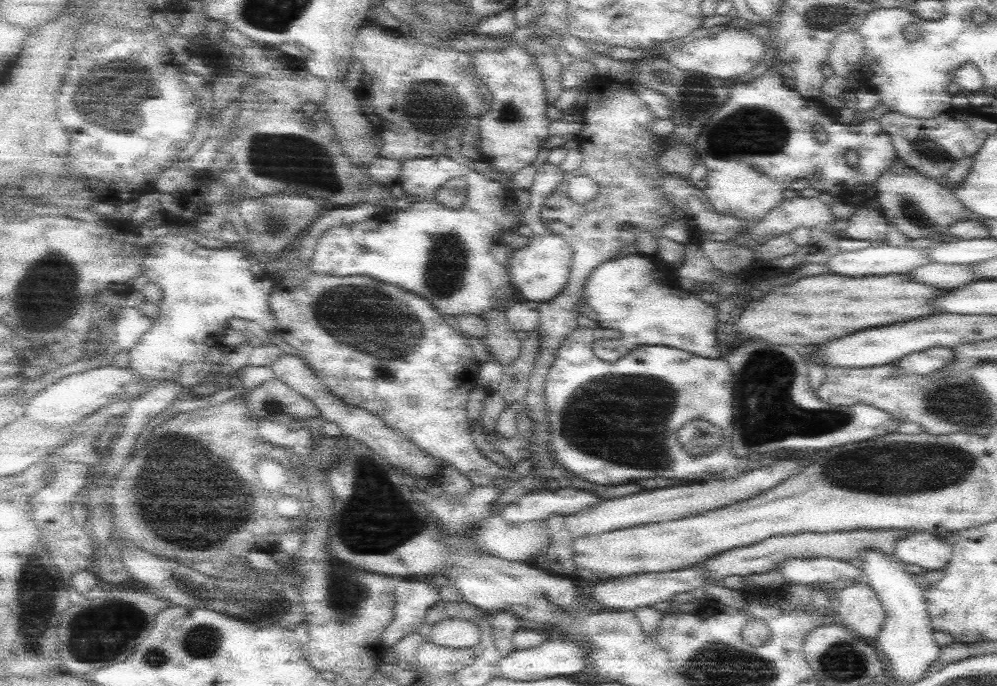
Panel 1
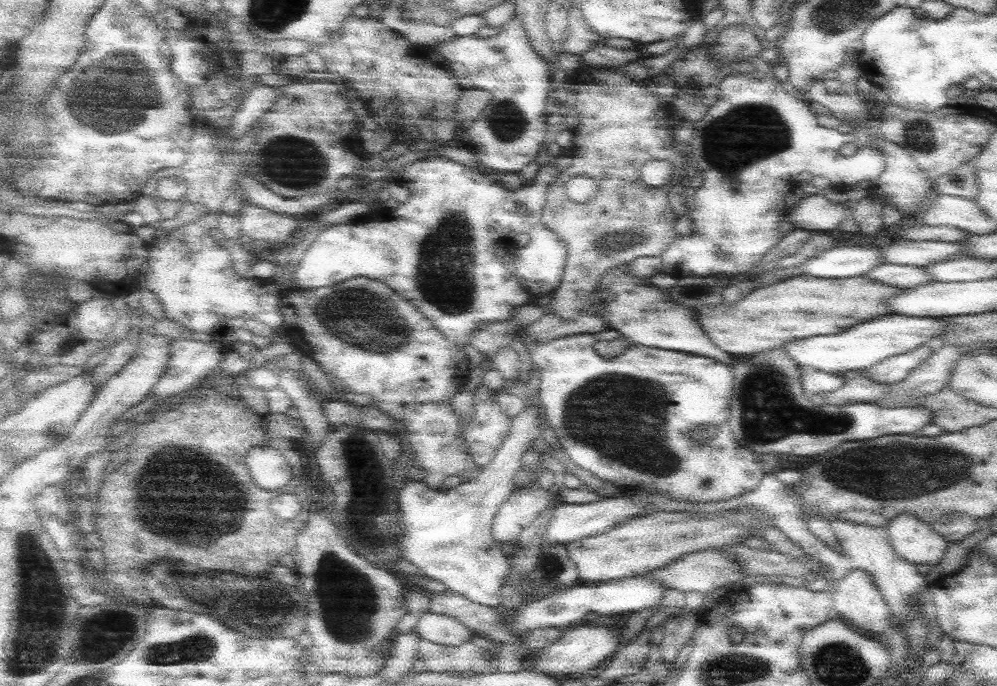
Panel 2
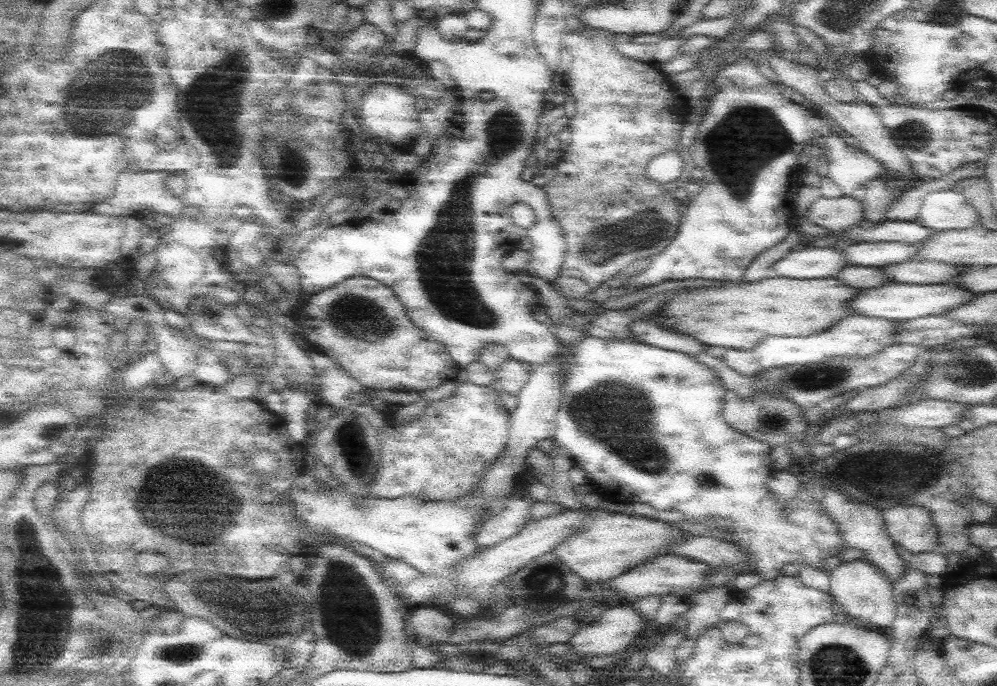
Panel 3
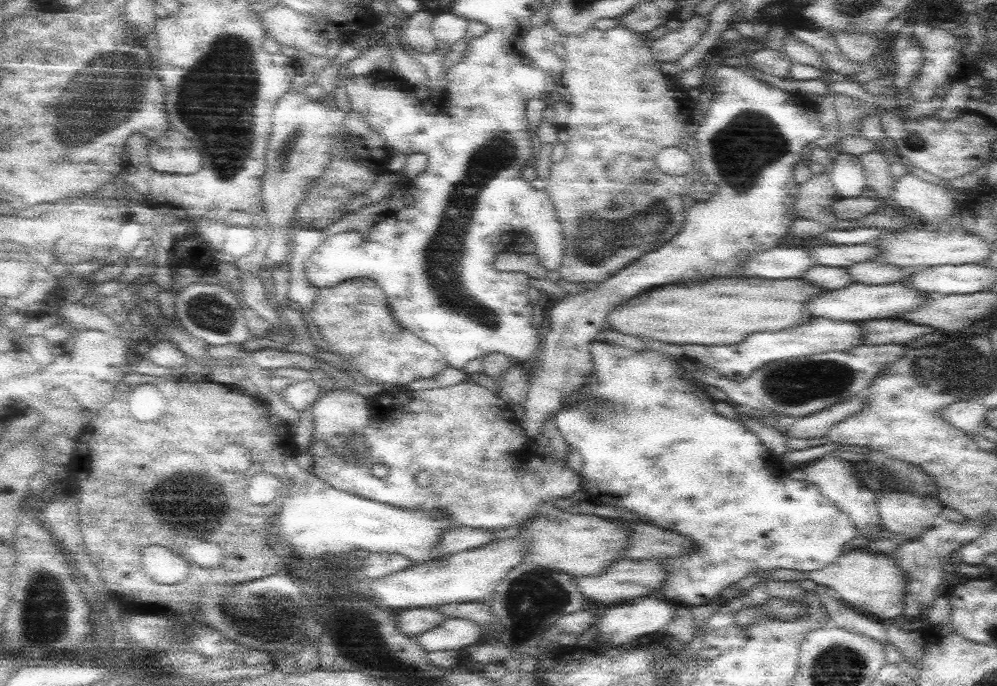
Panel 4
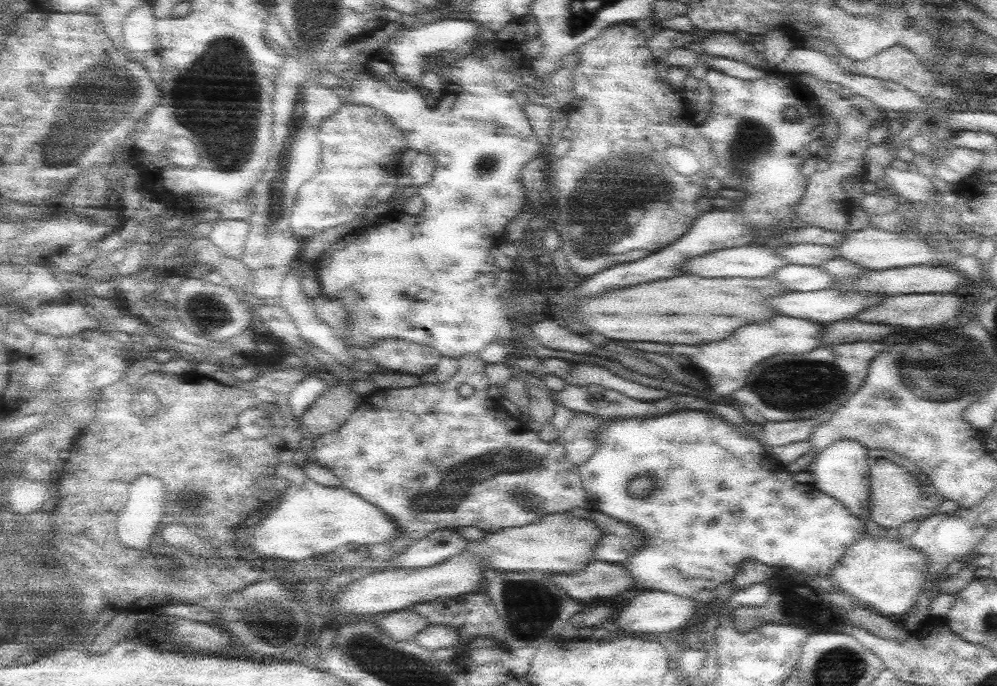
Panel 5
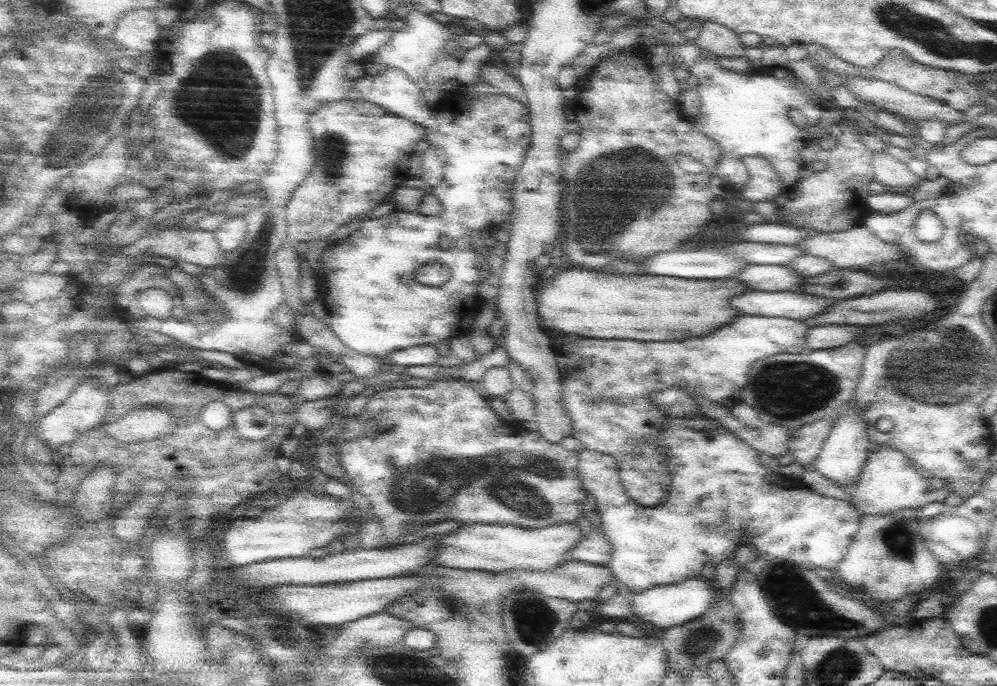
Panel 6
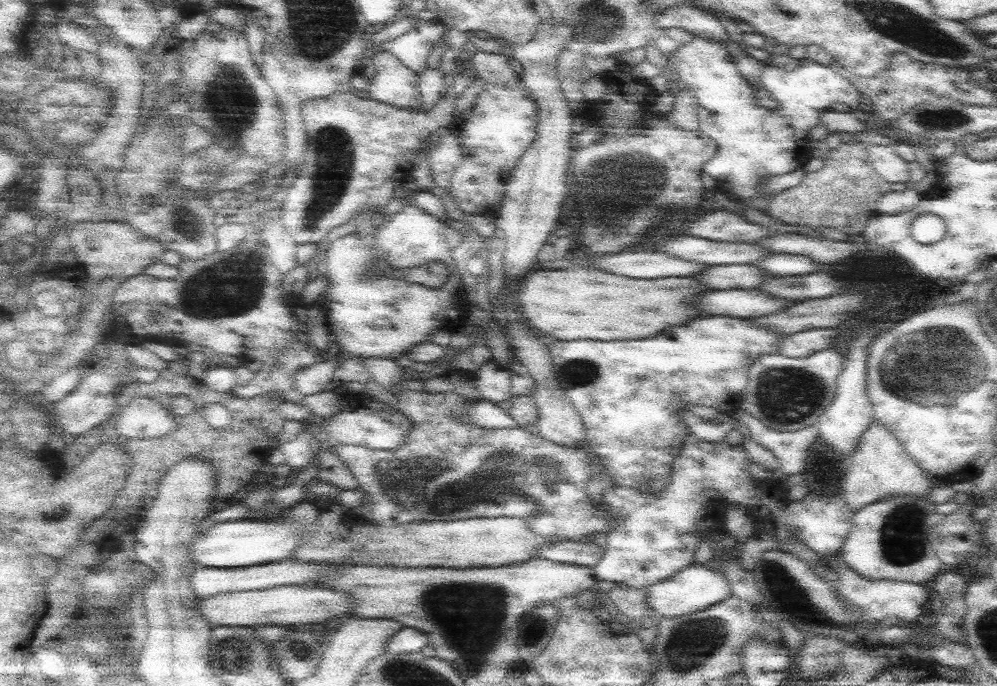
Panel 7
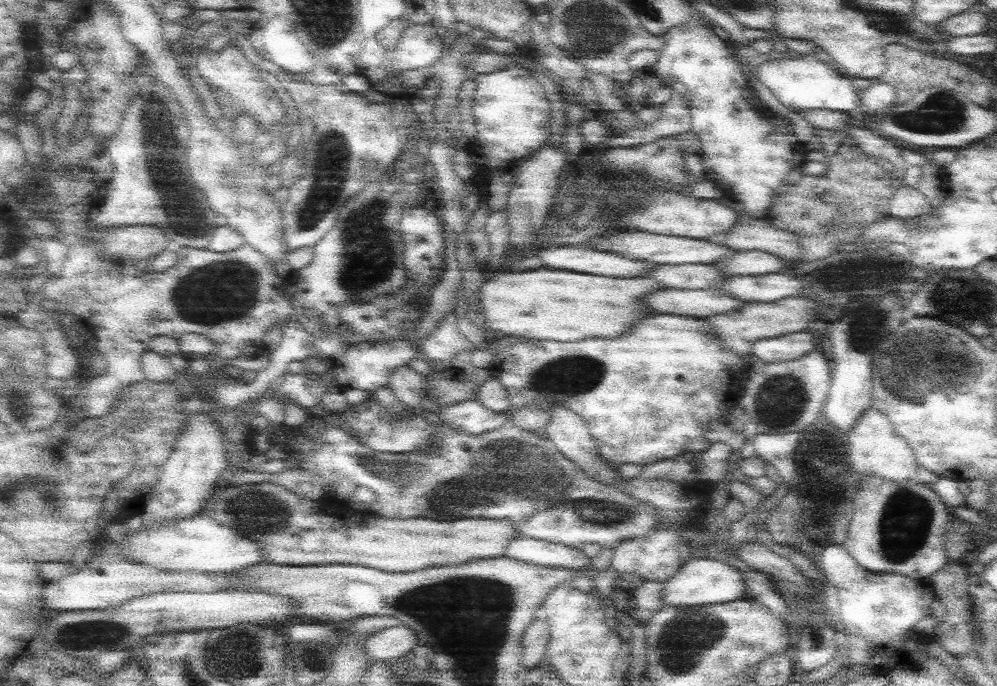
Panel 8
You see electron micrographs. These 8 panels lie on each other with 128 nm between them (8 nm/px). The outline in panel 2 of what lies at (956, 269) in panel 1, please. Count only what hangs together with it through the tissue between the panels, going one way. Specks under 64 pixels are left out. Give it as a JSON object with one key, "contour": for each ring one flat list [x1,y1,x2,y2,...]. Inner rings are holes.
{"contour":[[883,263,880,267,874,267,871,272,865,275,875,281,897,286,901,289,931,282,931,276,924,267,910,266,910,264,906,266,906,264]]}

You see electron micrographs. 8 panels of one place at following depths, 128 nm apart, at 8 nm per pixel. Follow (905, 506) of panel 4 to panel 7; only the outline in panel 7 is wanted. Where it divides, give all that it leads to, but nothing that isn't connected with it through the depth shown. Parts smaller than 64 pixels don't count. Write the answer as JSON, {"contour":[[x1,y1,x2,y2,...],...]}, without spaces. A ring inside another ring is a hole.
{"contour":[[873,420,868,430,856,445,856,451,849,460,849,470,843,480,844,498,855,514,867,506,890,497,928,497,933,488,933,481,924,476,924,470,910,457,896,435]]}

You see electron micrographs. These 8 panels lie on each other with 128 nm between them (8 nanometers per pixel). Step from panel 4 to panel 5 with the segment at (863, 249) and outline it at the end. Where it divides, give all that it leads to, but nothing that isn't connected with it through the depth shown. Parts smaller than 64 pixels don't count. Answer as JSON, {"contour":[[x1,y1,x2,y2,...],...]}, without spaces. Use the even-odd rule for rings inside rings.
{"contour":[[788,244,775,248,786,264,800,264,800,266,818,266,836,259,839,252,833,246,821,244]]}

